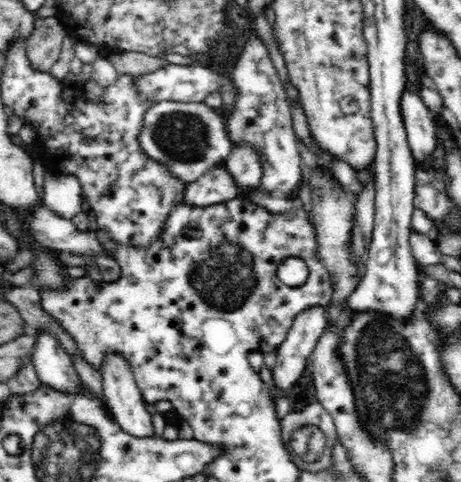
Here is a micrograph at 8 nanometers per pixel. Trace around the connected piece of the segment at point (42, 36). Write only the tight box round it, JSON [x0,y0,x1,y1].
[26,16,70,72]

